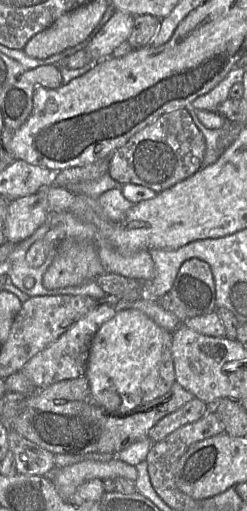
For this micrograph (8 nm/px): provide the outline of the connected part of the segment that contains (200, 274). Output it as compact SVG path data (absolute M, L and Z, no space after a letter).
M197 258L185 261L173 287L158 302L182 324L190 318L216 312L215 283L209 265Z

